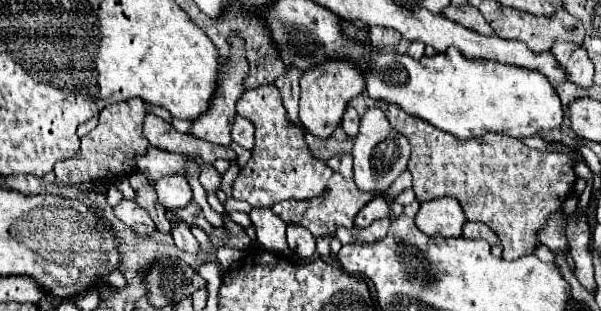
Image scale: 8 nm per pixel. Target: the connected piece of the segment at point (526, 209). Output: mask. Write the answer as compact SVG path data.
M389 104L387 118L395 130L403 132L409 138L411 158L409 158L407 168L413 176L413 190L417 194L417 200L427 202L427 200L435 200L435 198L443 198L443 196L457 198L467 220L481 220L497 232L497 236L503 244L505 260L515 260L519 256L531 254L533 248L537 246L535 232L545 224L549 214L563 210L563 200L575 182L575 172L573 172L571 160L567 156L533 150L533 148L525 146L519 138L505 136L499 132L489 132L489 134L481 136L481 140L479 138L457 140L453 134L433 128L433 124L429 124L427 120L401 112L401 108L397 108L397 104Z

